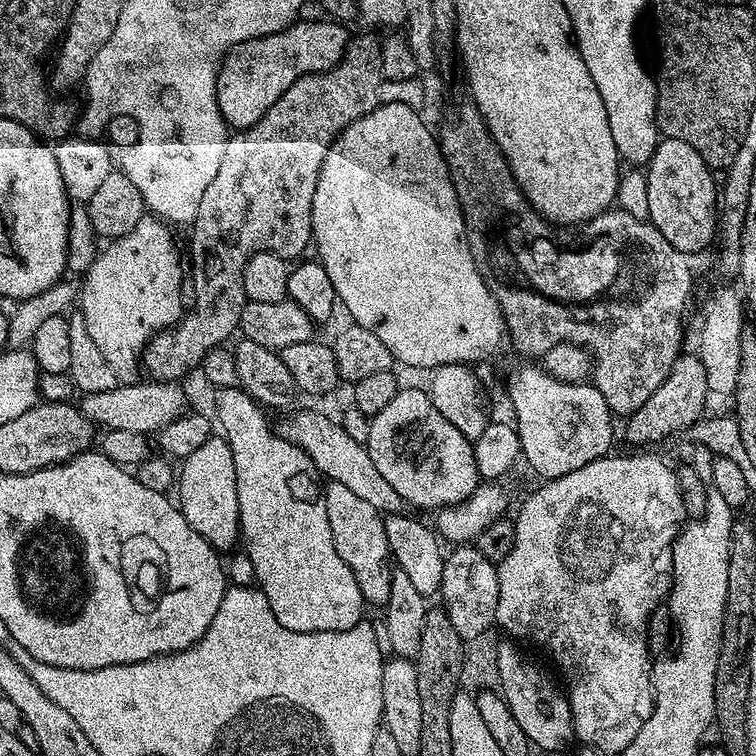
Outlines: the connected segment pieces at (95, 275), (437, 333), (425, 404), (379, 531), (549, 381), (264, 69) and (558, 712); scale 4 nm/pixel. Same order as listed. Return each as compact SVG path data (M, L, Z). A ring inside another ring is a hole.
M144 215L130 234L105 243L82 276L84 288L82 284L78 292L78 312L84 316L95 345L124 382L135 377L136 368L138 372L149 340L161 330L171 329L182 316L186 272L180 269L176 240L168 228L165 221Z
M402 102L393 104L377 103L370 114L358 118L346 130L340 132L339 138L330 146L326 158L322 162L322 170L318 174L318 186L314 190L312 203L312 242L316 244L318 261L326 270L333 282L337 301L349 312L351 323L370 330L390 350L393 361L397 365L405 364L408 368L427 368L433 370L447 364L466 364L476 366L479 360L488 360L503 344L506 344L504 315L474 258L470 254L466 226L462 218L462 210L458 198L454 194L454 182L448 173L440 142L435 131L428 129L426 121L420 117L417 109L406 106Z
M401 387L394 394L390 406L385 406L378 415L370 419L370 438L366 445L378 474L402 494L405 505L416 508L439 510L449 504L462 502L481 483L482 477L476 465L476 454L473 441L468 440L438 412L429 393L422 387Z
M328 482L323 485L326 502L326 518L330 518L330 534L334 538L334 550L338 550L338 558L350 566L354 574L354 582L358 582L358 590L362 590L365 601L369 605L383 606L390 598L390 582L394 571L392 551L386 542L384 516L370 502L358 498L342 482Z
M543 367L520 368L508 380L508 400L516 415L514 427L520 435L523 463L528 463L544 480L582 470L582 466L613 451L614 413L591 382L567 384L545 372Z
M328 18L304 19L297 19L295 24L277 32L242 42L225 54L216 79L216 97L218 110L229 129L254 126L298 78L330 70L342 59L350 39L350 32L344 29L347 27Z
M504 643L508 644L496 644L494 648L494 673L499 680L498 691L504 697L506 706L510 706L510 714L514 714L518 726L522 726L526 738L544 752L556 752L568 743L573 743L572 711L561 685L556 685L530 657L523 656L515 643Z

